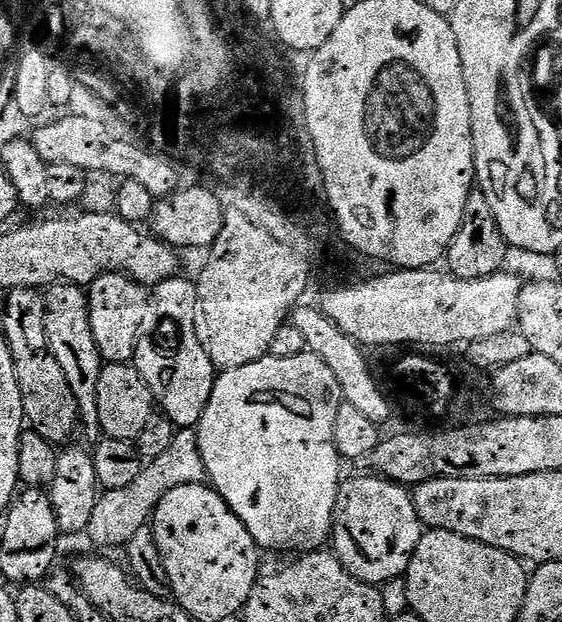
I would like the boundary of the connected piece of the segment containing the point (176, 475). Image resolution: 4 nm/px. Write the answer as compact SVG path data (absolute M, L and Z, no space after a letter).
M176 430L172 444L161 457L150 460L141 473L137 473L137 481L125 485L125 489L104 490L97 501L97 509L93 509L93 518L89 521L85 535L99 547L122 548L131 542L138 531L152 522L157 505L169 489L177 489L181 485L207 483L205 461L201 457L199 437L194 430Z

